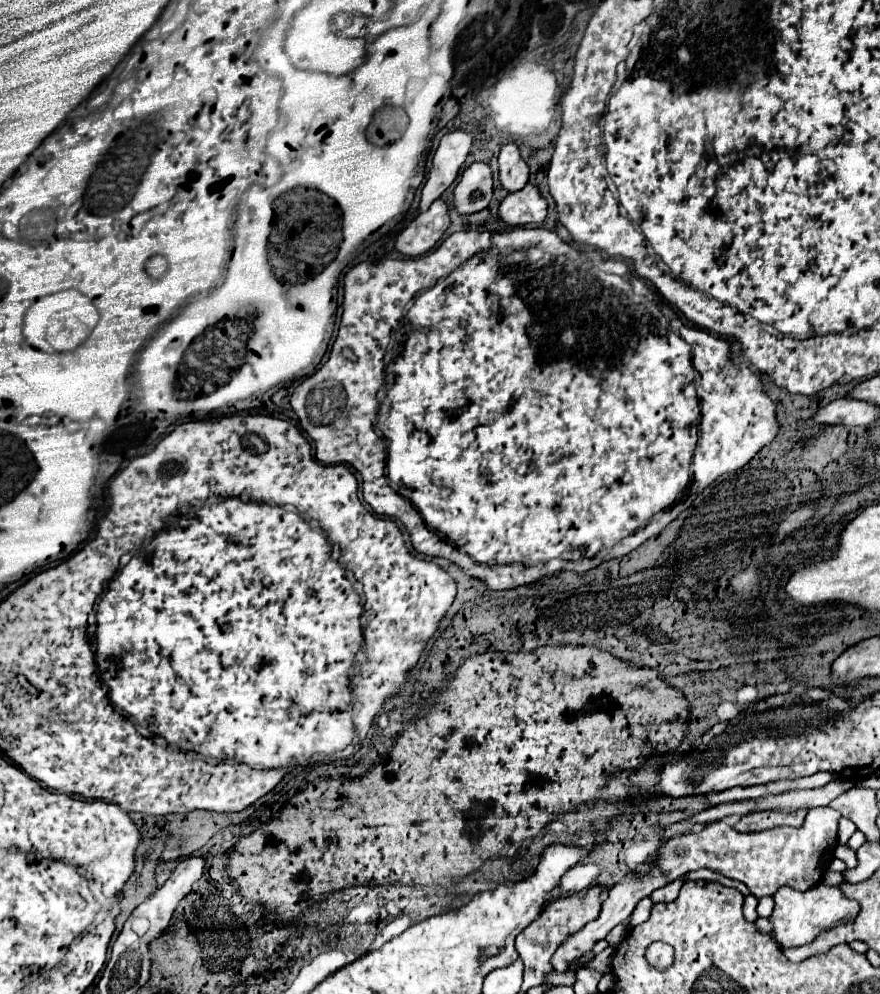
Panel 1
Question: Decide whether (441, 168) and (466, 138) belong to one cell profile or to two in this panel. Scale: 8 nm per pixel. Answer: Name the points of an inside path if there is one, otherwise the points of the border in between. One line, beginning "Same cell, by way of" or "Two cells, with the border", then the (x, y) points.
Same cell, by way of (455, 155)

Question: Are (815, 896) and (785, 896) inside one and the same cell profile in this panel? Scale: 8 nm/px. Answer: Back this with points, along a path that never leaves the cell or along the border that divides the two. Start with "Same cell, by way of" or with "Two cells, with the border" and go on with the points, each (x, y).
Same cell, by way of (799, 902)

